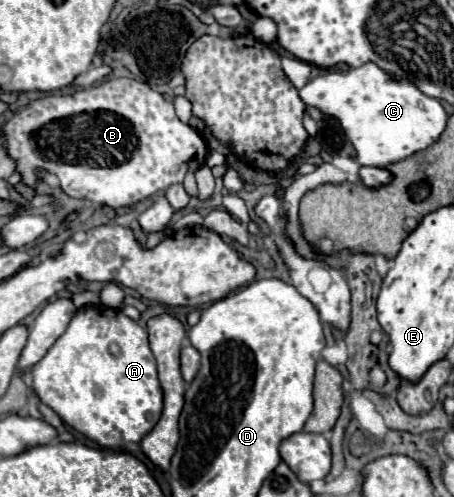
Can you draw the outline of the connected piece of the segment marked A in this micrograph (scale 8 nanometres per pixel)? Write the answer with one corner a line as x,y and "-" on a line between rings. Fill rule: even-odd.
83,307
73,315
67,331
55,341
47,355
33,367
33,391
49,405
69,427
97,441
101,447
121,449
127,443
139,443
157,423
163,409
163,391
157,379
155,357
149,349
147,331
137,321
117,309
-
117,345
119,355
111,355
109,347

